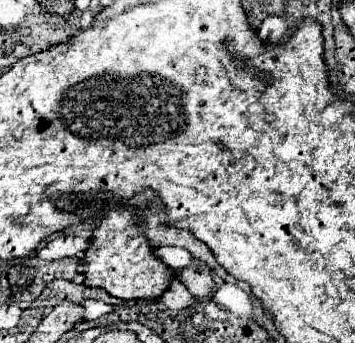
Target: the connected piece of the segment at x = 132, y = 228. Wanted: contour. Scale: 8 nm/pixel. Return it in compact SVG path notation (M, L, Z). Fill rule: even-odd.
M116 202L108 204L106 214L102 216L100 224L94 228L90 244L84 252L84 286L98 286L104 288L110 296L122 300L134 298L148 298L156 300L172 282L172 270L166 268L156 256L148 240L138 230L138 214L122 208Z

